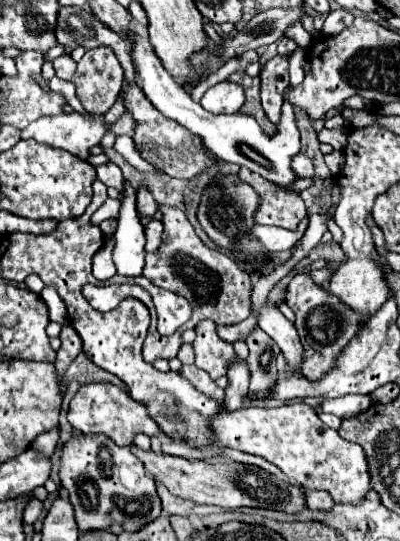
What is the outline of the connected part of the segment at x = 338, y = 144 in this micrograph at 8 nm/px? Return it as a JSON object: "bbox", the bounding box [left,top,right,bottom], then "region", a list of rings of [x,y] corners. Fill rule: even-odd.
{"bbox":[317,129,347,149],"region":[[[321,129],[317,133],[321,143],[329,143],[333,145],[333,149],[343,149],[343,145],[347,145],[347,131],[345,129]]]}

